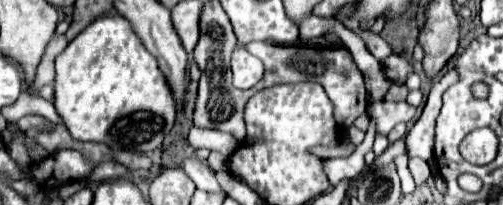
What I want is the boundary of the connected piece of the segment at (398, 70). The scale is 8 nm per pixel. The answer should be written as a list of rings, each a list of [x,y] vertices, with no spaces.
[[[396,54],[386,58],[382,62],[382,68],[384,68],[386,76],[390,76],[390,80],[396,82],[396,84],[404,84],[406,76],[412,72],[412,64],[408,60],[404,60],[404,58],[398,58]]]

